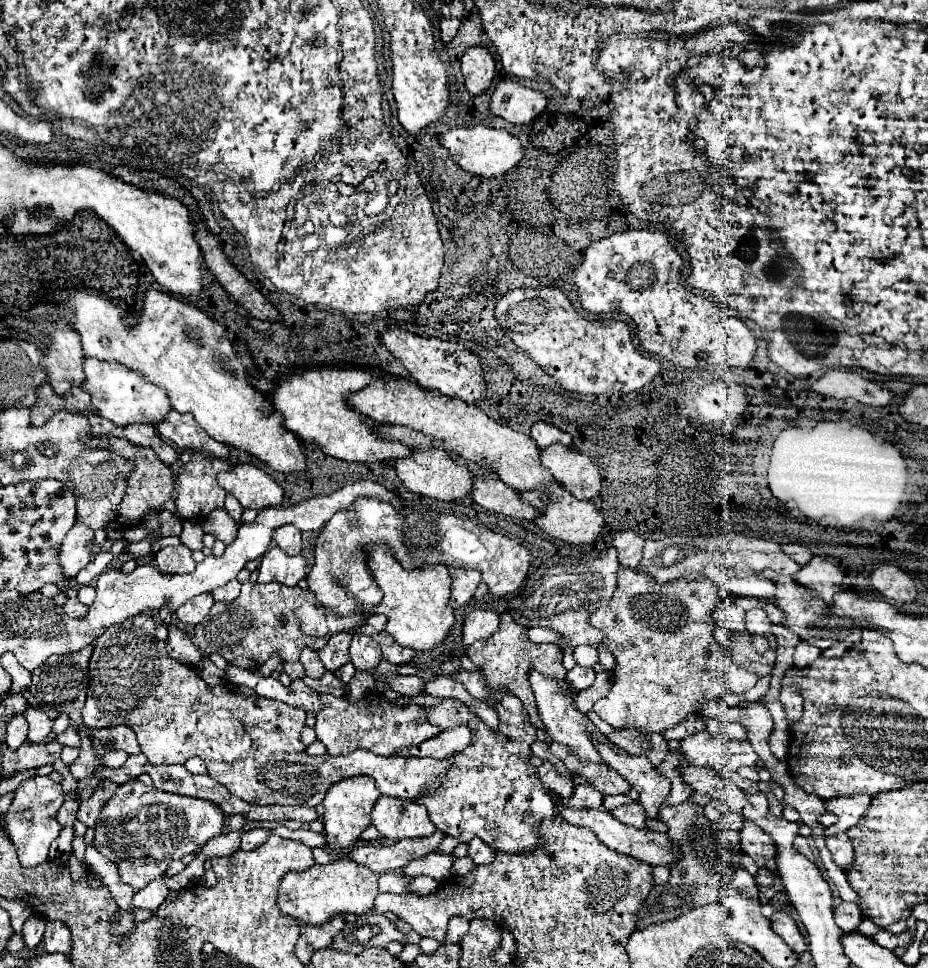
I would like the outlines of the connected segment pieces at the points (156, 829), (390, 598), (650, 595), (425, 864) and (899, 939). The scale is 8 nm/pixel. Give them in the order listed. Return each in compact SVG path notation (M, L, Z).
M133 779L117 788L101 808L95 822L95 848L117 866L125 884L141 890L153 878L165 874L173 860L181 860L209 838L221 834L225 818L217 806L205 800L167 794Z
M373 544L363 548L367 552L367 568L375 578L377 586L383 590L383 600L369 608L369 614L385 614L385 630L397 640L399 646L409 646L413 650L429 650L439 646L453 626L453 608L449 608L451 576L445 564L423 564L419 568L407 570L397 560L385 544Z
M621 566L619 584L609 606L597 610L589 620L605 634L601 646L615 656L613 686L607 696L595 702L595 714L613 728L629 726L643 732L665 732L667 728L677 726L685 716L693 714L701 700L721 698L727 692L723 672L731 666L731 658L715 638L713 608L719 600L721 594L713 588L711 580L655 584L653 576Z
M431 852L423 858L417 858L413 862L409 862L403 868L403 874L409 878L415 876L429 876L433 880L443 880L451 874L451 866L453 866L453 856L451 854L439 854L439 852Z
M881 930L881 932L873 934L873 936L871 936L871 940L873 940L873 942L877 940L877 944L879 944L879 946L893 950L893 948L897 948L897 946L905 946L905 944L909 942L909 934L907 934L907 932L903 932L901 936L893 936L893 934L889 934L887 930Z

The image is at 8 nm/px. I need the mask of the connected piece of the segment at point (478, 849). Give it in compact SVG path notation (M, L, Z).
M473 838L473 840L469 842L469 854L467 854L467 856L469 856L469 858L473 860L473 864L477 864L477 866L493 862L493 850L491 850L485 842L481 842L481 840L477 840L477 838Z

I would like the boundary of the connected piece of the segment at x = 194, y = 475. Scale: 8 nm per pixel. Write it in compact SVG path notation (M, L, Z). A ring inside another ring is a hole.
M195 454L191 462L183 464L181 474L175 480L177 512L183 518L201 520L211 510L223 508L227 492L217 484L217 474L231 468L229 460Z

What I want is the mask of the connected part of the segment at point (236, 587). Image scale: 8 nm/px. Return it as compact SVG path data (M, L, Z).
M231 580L229 584L221 586L221 588L215 588L211 594L215 600L219 602L229 602L229 600L235 600L237 598L237 592L241 590L241 584L237 580Z

